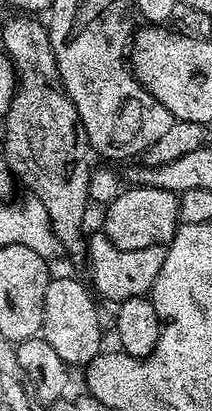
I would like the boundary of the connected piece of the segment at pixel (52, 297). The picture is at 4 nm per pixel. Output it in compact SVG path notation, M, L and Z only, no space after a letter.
M68 275L61 279L49 278L46 285L42 338L58 352L58 357L62 357L69 368L83 368L94 356L101 354L100 311L96 308L96 303L98 304L97 298L86 283L79 283Z

